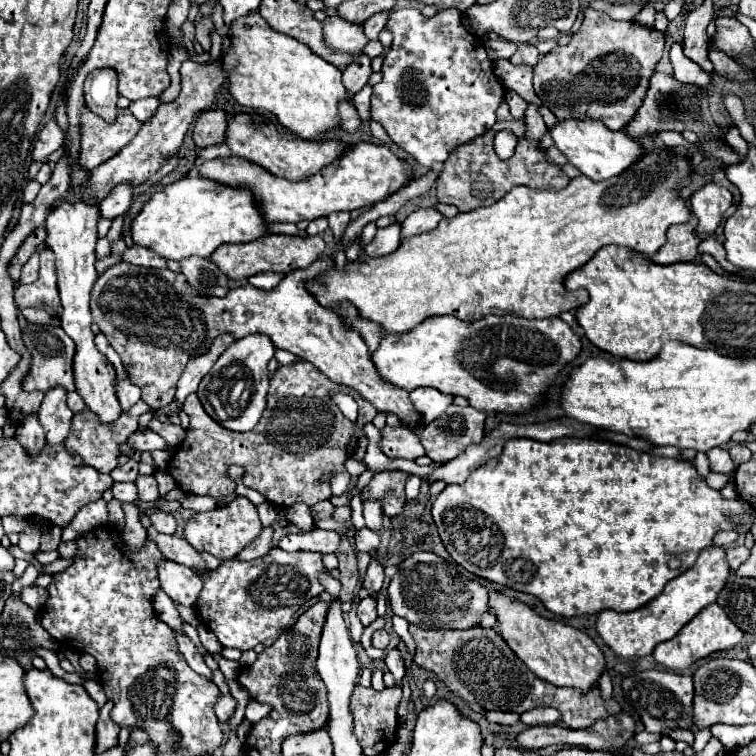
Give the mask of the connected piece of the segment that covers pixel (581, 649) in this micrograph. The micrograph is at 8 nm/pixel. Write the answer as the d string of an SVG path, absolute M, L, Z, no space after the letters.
M491 589L487 593L489 593L489 609L497 617L499 635L537 677L557 687L577 687L583 693L587 693L597 683L597 679L605 671L605 659L601 649L593 643L591 637L561 621L539 617L527 603L507 597L501 591Z

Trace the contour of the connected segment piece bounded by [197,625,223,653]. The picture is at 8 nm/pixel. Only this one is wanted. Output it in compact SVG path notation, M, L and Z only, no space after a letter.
M201 625L201 627L197 627L197 631L199 631L199 637L201 637L201 643L203 643L203 647L209 651L209 653L221 653L221 645L219 645L219 641L215 639L215 635L213 635L213 631L209 631L205 625Z

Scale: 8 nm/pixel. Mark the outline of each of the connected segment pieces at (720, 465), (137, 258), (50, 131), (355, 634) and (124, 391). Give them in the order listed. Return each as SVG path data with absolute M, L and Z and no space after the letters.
M715 447L711 451L707 451L707 459L709 459L709 467L711 471L715 473L731 473L735 471L735 465L727 453L727 449L721 449L721 447Z
M133 245L133 247L127 247L123 253L121 253L121 261L127 261L127 263L133 263L133 265L141 265L141 267L165 267L165 259L149 249L141 249L139 245Z
M51 119L51 121L41 129L41 133L39 133L39 137L37 137L37 143L33 145L33 153L31 153L33 161L47 163L47 157L61 147L61 141L63 141L63 139L65 139L63 131L57 127L55 119Z
M356 595L355 600L351 606L351 611L349 611L349 633L351 633L351 639L355 641L355 643L359 643L361 641L361 633L363 633L363 625L361 625L361 621L355 617L357 615L357 607L360 603L361 599L358 595Z
M117 379L117 399L121 401L121 407L127 411L141 399L141 389L137 389L137 385L129 383L127 379Z

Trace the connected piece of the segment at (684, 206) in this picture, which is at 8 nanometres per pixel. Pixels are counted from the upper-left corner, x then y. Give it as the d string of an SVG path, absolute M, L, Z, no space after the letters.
M661 149L661 151L655 151L655 153L647 153L645 157L641 157L631 169L627 169L625 173L621 173L619 177L613 177L613 179L607 179L607 181L591 181L589 177L585 175L579 175L575 179L569 181L569 185L561 191L537 191L537 189L529 189L529 187L515 187L513 191L509 191L503 199L499 199L495 205L491 207L479 207L479 209L473 209L473 211L467 211L467 213L457 213L453 219L443 219L439 223L439 227L435 227L433 231L427 231L427 233L421 233L417 237L409 237L409 241L401 241L399 249L393 251L389 257L369 257L369 255L363 255L359 257L357 261L347 261L345 265L345 271L339 271L337 267L331 267L327 271L323 271L321 275L317 275L315 279L309 279L307 281L307 291L327 309L331 309L333 313L337 313L341 317L341 321L351 327L345 319L345 315L341 313L341 303L347 301L351 303L359 317L363 319L369 319L373 323L377 323L381 327L383 333L405 333L409 329L413 329L415 325L419 325L421 321L425 321L427 317L435 317L435 315L453 315L461 321L477 321L485 315L507 315L507 313L513 313L513 315L521 315L525 319L543 319L543 317L557 317L559 313L563 311L573 311L577 307L581 307L583 303L589 301L587 297L587 291L567 291L563 281L565 277L579 269L581 265L585 265L601 247L605 245L623 245L623 247L629 247L629 249L635 249L643 255L653 255L667 239L665 239L665 231L675 225L675 223L685 223L689 219L689 203L685 199L679 197L679 189L675 189L675 181L683 179L685 175L689 175L689 159L687 155L683 155L683 151L677 151L675 149Z

